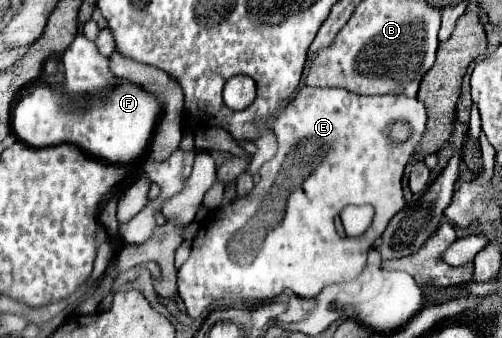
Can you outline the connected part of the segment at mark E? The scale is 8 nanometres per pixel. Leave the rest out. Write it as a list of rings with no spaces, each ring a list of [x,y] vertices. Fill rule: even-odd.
[[[303,87],[289,103],[285,103],[275,119],[273,119],[273,133],[277,137],[277,153],[271,161],[263,163],[263,167],[259,169],[259,183],[253,187],[253,191],[245,197],[237,197],[231,205],[227,207],[221,207],[219,213],[211,213],[203,223],[201,223],[201,229],[195,237],[195,243],[193,243],[193,249],[191,249],[191,255],[189,259],[181,265],[179,273],[177,273],[177,287],[179,287],[179,297],[183,299],[185,307],[187,307],[187,313],[197,319],[211,303],[215,301],[237,301],[237,299],[243,299],[243,301],[267,301],[267,299],[275,299],[277,295],[281,295],[285,289],[291,289],[297,297],[303,297],[303,299],[313,299],[325,285],[329,283],[341,283],[341,281],[349,281],[349,279],[355,279],[361,269],[365,267],[365,261],[367,261],[367,251],[375,245],[375,241],[383,235],[387,223],[391,221],[391,217],[401,211],[401,207],[405,205],[403,201],[403,189],[401,189],[401,175],[405,171],[405,165],[411,157],[411,153],[415,151],[423,131],[425,131],[425,123],[427,123],[427,115],[425,115],[425,107],[419,99],[409,99],[409,97],[403,97],[403,95],[373,95],[373,97],[363,97],[363,95],[355,95],[355,93],[349,93],[345,89],[315,89],[315,87]],[[397,121],[403,121],[409,125],[411,129],[411,135],[407,141],[403,143],[395,143],[391,137],[389,137],[389,129],[393,123]],[[349,203],[369,203],[375,207],[375,221],[373,225],[361,235],[361,237],[339,237],[337,235],[337,229],[335,229],[335,217],[341,213],[341,209]]]

